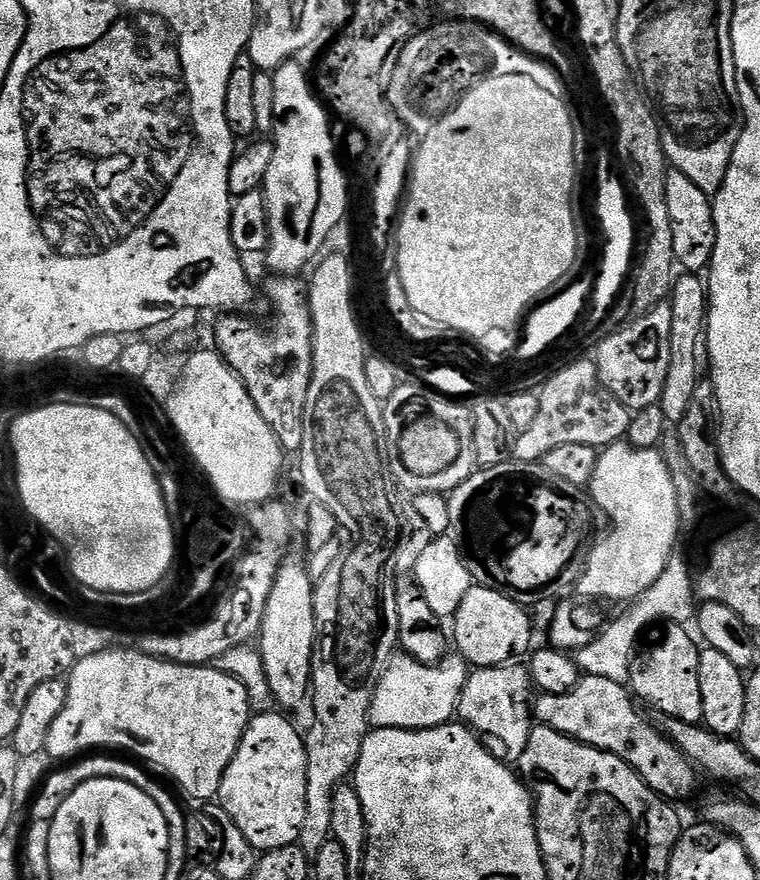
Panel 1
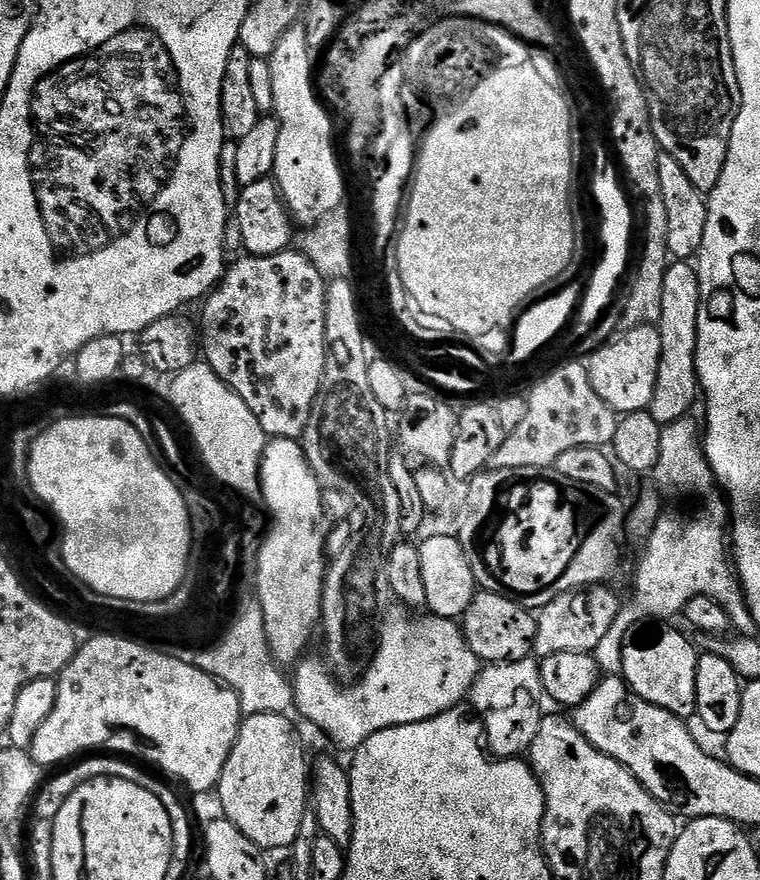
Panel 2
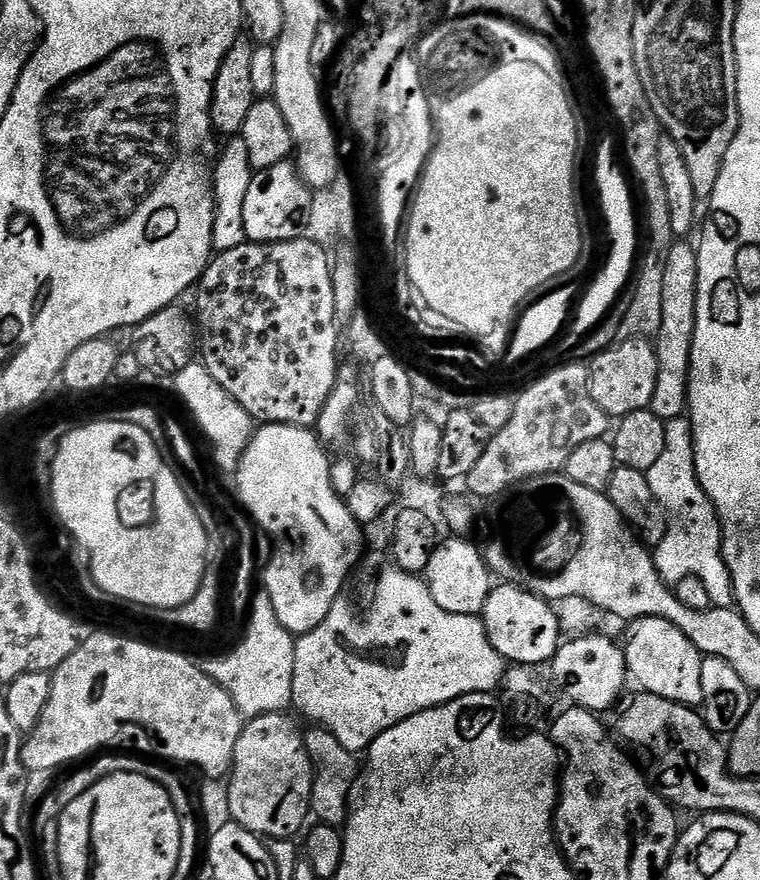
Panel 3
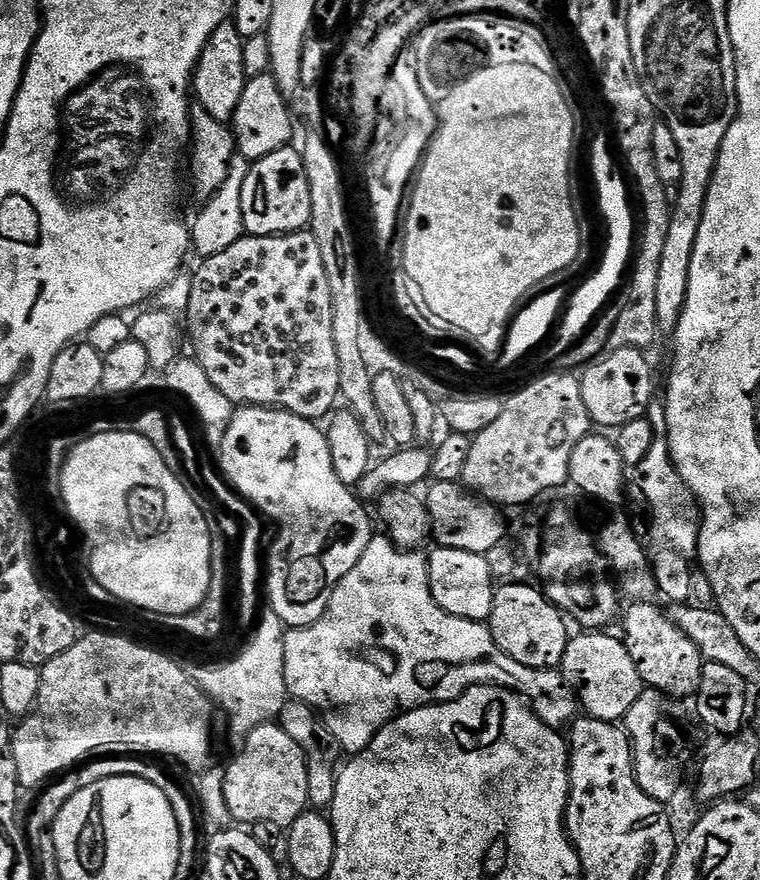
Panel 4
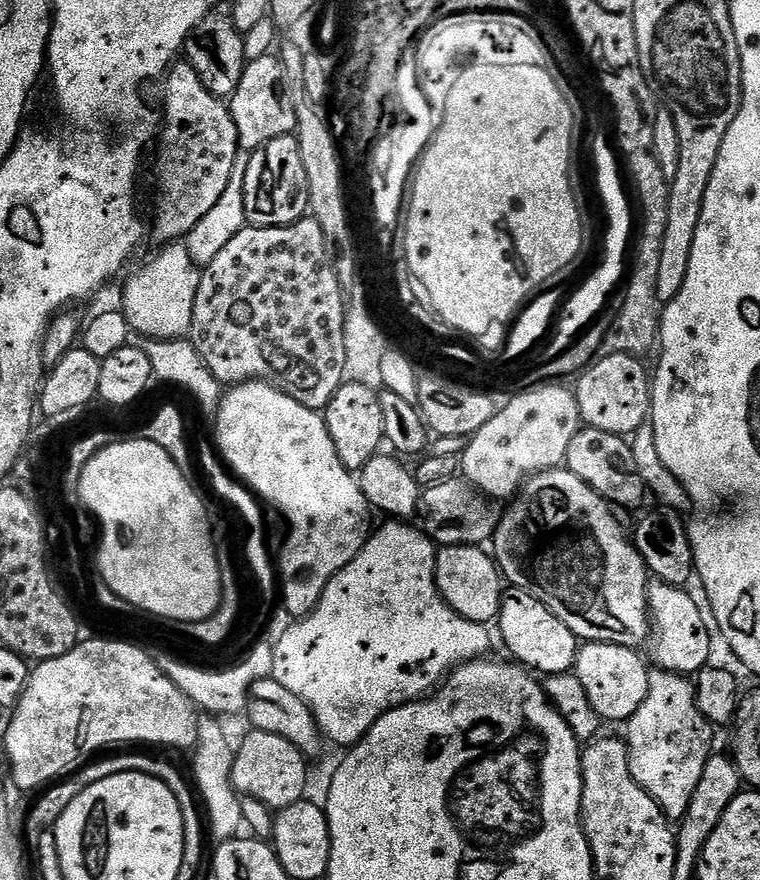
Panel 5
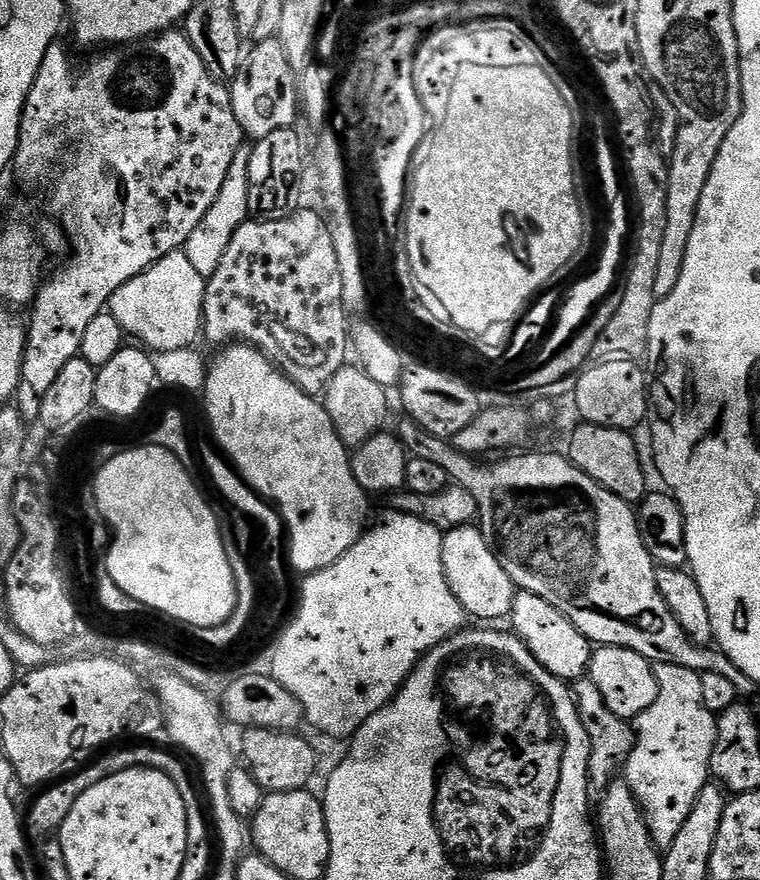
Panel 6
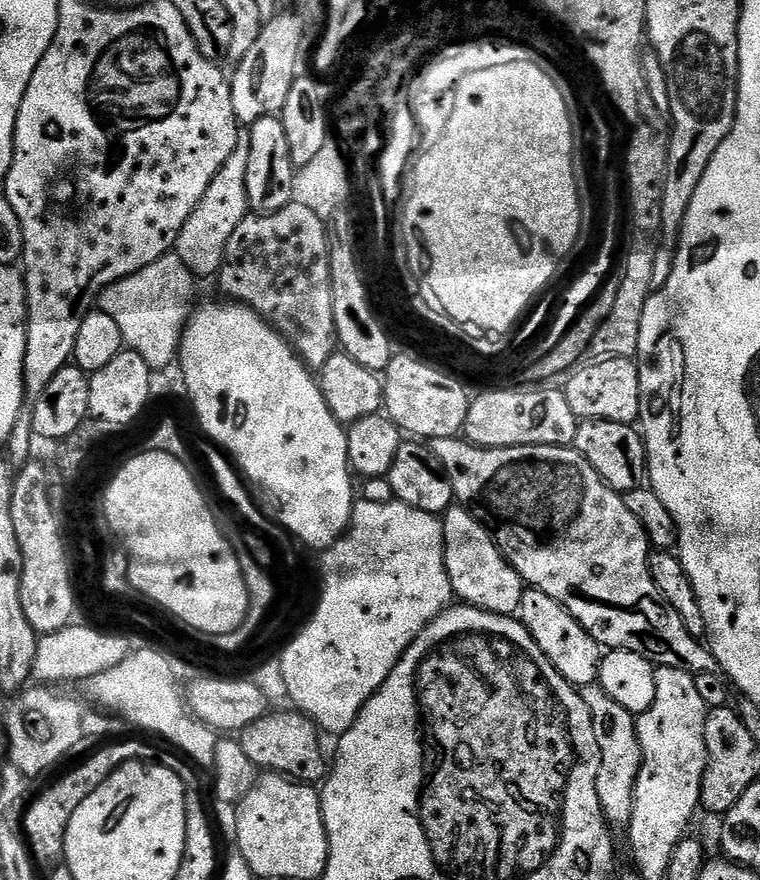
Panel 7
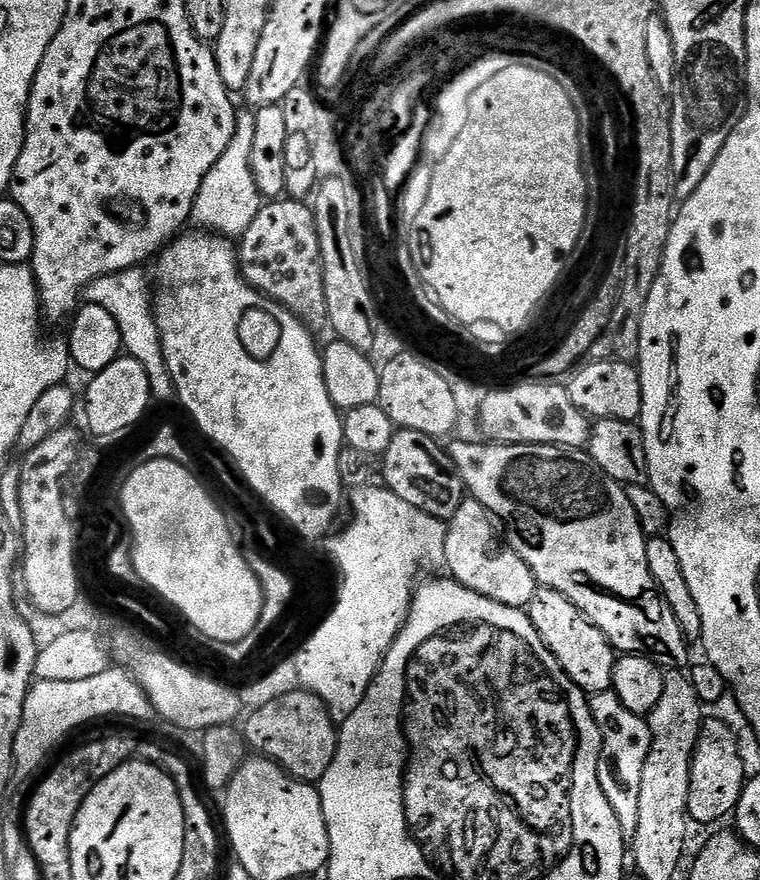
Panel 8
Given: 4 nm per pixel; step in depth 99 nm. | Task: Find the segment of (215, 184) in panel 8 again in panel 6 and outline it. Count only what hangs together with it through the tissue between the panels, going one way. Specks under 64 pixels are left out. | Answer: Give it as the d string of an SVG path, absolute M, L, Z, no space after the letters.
M251 143L240 145L238 154L234 154L234 162L230 162L230 170L226 170L226 182L222 182L222 190L218 190L218 198L214 198L214 206L206 210L206 218L198 222L194 234L190 234L182 249L186 258L190 258L190 262L198 269L198 274L205 278L212 276L214 270L218 270L222 254L226 254L226 246L230 246L230 238L234 238L238 226L242 226L244 221L249 219L251 153Z

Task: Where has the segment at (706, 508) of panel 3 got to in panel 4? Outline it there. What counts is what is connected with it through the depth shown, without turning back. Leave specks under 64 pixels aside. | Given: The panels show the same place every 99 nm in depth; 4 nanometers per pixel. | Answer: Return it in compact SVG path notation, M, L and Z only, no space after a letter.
M652 399L646 417L653 427L653 446L647 451L646 458L634 468L634 474L640 479L640 492L648 499L648 508L652 511L652 536L660 543L661 549L672 548L689 558L695 557L700 542L700 505L690 486L682 482L682 474L672 464L670 446L665 439L668 427L663 399Z

